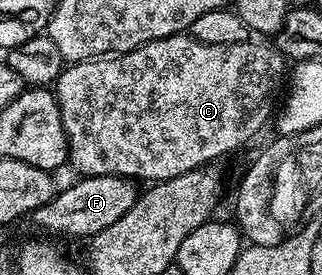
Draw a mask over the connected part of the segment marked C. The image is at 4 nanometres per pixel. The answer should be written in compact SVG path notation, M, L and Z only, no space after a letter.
M185 32L173 33L170 37L161 37L155 41L144 43L135 49L129 49L126 53L96 57L92 61L75 61L67 64L58 74L57 81L53 82L52 89L58 98L60 107L60 119L64 123L64 135L66 136L66 148L68 150L69 164L74 170L84 177L128 177L139 182L157 183L176 179L176 175L184 175L193 169L200 169L214 163L217 157L230 153L233 149L241 147L245 141L250 141L262 129L262 124L271 117L276 109L274 96L278 93L278 84L283 84L288 73L288 65L281 53L273 44L261 45L258 41L247 39L231 45L209 45L200 43L195 37Z

